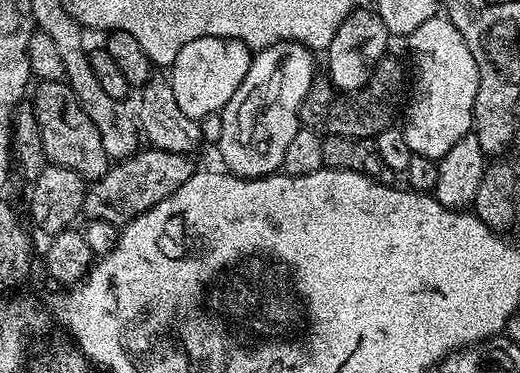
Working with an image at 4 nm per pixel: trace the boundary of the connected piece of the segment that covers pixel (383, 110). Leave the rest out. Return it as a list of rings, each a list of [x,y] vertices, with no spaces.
[[[388,55],[380,61],[375,74],[367,80],[367,85],[358,93],[342,94],[330,84],[312,85],[309,95],[303,101],[301,121],[320,134],[333,137],[374,138],[375,134],[392,128],[396,124],[395,112],[400,112],[399,100],[404,100],[403,69],[394,55]]]

